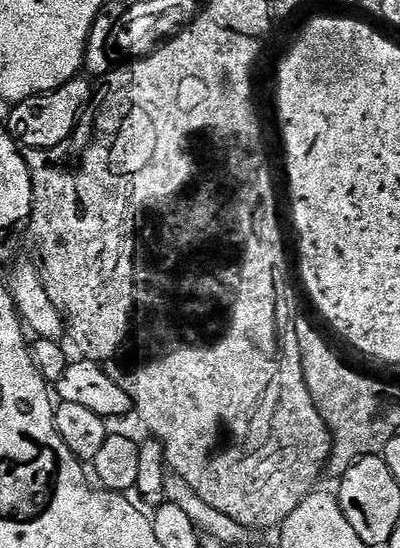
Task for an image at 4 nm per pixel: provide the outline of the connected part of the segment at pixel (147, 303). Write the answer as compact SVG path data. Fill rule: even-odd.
M197 16L193 21L185 26L184 29L178 29L168 40L162 41L148 56L138 57L136 60L129 60L126 66L110 69L109 73L104 78L100 79L99 85L94 89L91 99L91 106L93 110L86 113L81 121L77 124L77 129L73 131L71 139L71 147L77 153L77 166L65 166L69 162L69 158L65 154L58 153L56 155L57 162L61 166L48 166L45 163L47 158L46 151L43 150L25 150L25 162L29 165L29 175L31 176L31 184L33 185L33 207L31 208L31 216L27 223L27 231L29 230L29 242L33 245L33 250L37 253L36 267L38 274L43 280L43 288L47 288L47 296L51 296L51 304L55 304L55 308L59 308L62 318L65 320L67 327L68 341L73 341L79 349L82 350L84 357L90 362L99 362L107 376L111 376L111 380L115 380L115 384L119 384L119 388L123 388L130 396L133 397L133 408L136 417L141 417L143 425L149 429L148 433L156 438L165 449L165 460L168 469L172 471L176 477L181 478L187 484L191 484L191 488L199 496L199 500L207 500L207 504L211 504L211 508L215 508L215 512L223 512L223 516L231 516L231 520L235 520L235 524L245 527L246 531L253 532L253 530L265 530L268 526L273 528L280 527L281 523L285 521L287 516L291 516L291 512L295 512L295 508L299 506L301 501L307 497L308 494L314 493L317 482L317 477L322 473L326 473L329 465L329 457L333 451L333 437L327 428L327 424L323 420L323 416L319 416L319 408L315 408L315 400L311 400L311 392L305 387L305 377L303 376L303 368L301 367L301 353L299 352L299 340L295 336L295 324L293 319L295 311L293 311L293 302L289 299L289 278L285 275L285 242L281 239L281 222L277 219L277 190L273 187L273 170L269 167L269 154L265 151L265 134L261 131L261 118L257 115L257 106L253 103L253 69L257 66L257 57L261 54L262 43L256 38L248 38L247 36L239 36L236 32L225 31L219 27L218 24L202 19ZM215 62L217 62L217 70L219 76L215 76ZM183 74L201 74L207 84L211 86L211 100L207 100L211 112L205 112L203 122L201 124L189 124L189 114L187 114L187 124L185 124L185 114L181 112L181 80ZM253 406L253 412L249 414L249 422L247 422L246 434L237 434L237 430L221 430L221 434L217 434L217 442L213 442L213 454L205 452L205 444L211 444L211 434L215 432L215 426L219 422L221 414L227 412L237 412L237 410L249 410Z

